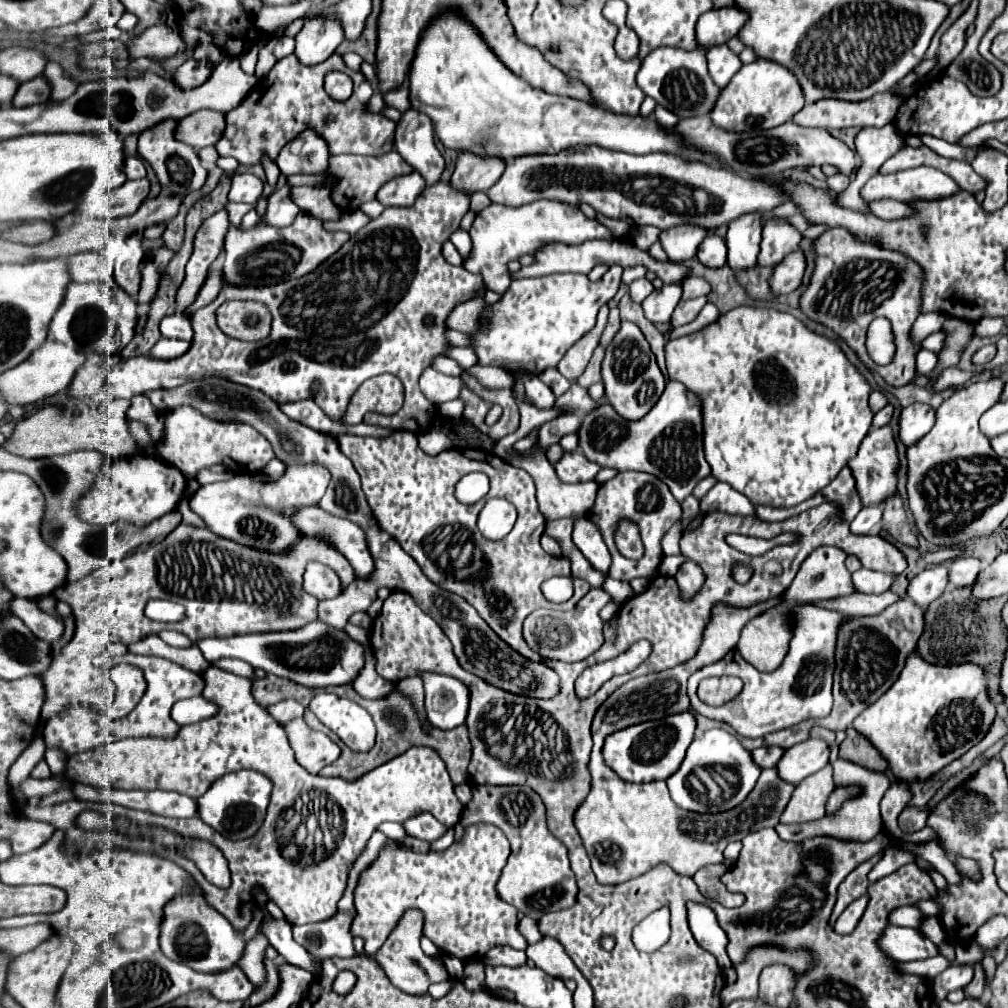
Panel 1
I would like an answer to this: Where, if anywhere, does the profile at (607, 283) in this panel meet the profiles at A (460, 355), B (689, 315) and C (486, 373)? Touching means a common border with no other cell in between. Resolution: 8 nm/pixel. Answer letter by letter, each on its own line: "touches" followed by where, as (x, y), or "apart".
A: touches (476, 355)
B: apart
C: touches (497, 366)

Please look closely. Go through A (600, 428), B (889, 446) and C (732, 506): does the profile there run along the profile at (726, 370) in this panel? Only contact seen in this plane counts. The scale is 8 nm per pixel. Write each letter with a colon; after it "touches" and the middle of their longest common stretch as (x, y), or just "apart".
A: touches (702, 420)
B: touches (858, 448)
C: touches (737, 490)

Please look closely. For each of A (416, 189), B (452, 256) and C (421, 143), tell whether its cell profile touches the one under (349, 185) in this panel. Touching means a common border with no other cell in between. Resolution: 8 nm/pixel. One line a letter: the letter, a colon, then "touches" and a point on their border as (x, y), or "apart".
A: touches (392, 178)
B: apart
C: touches (403, 158)

